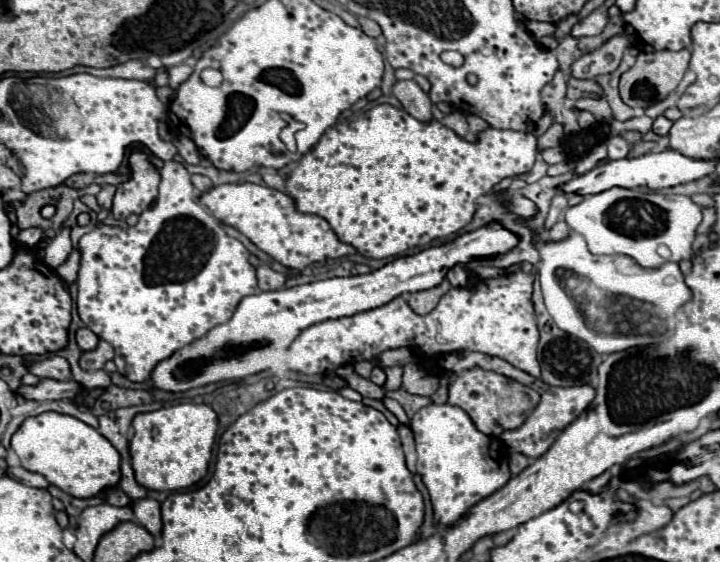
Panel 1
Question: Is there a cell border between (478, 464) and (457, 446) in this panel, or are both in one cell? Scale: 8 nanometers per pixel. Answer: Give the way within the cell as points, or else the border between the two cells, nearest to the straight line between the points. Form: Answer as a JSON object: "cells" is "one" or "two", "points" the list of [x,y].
{"cells":"one","points":[[476,451]]}

